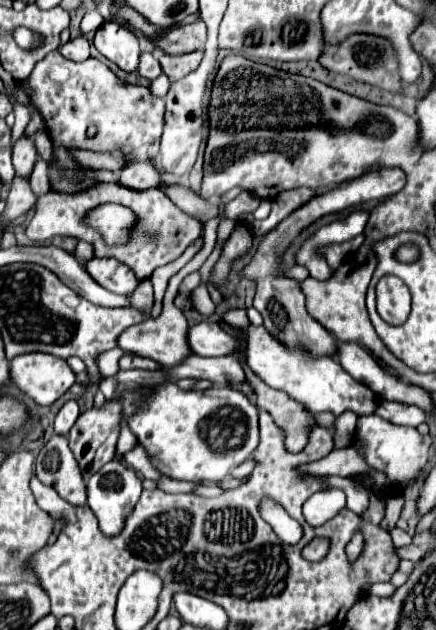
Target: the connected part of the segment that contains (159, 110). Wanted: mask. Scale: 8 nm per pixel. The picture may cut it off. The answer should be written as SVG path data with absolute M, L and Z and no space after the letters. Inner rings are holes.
M56 50L52 54L46 54L30 72L30 76L26 80L22 80L28 96L32 98L34 106L40 110L46 126L48 126L48 134L52 138L52 146L54 146L54 154L52 160L48 164L48 176L50 176L50 188L54 192L62 192L62 194L74 194L76 190L84 190L84 186L92 186L92 182L98 180L78 180L80 172L86 172L88 168L80 166L80 162L76 162L68 152L72 148L82 148L82 150L92 150L92 152L114 152L120 150L122 154L130 154L134 150L138 150L144 144L154 142L156 138L162 136L162 128L164 128L164 98L156 98L150 94L148 88L142 86L130 86L124 84L106 64L102 64L96 58L88 58L86 62L72 62L62 58ZM90 122L96 122L98 126L98 134L90 140L86 136L86 128Z

